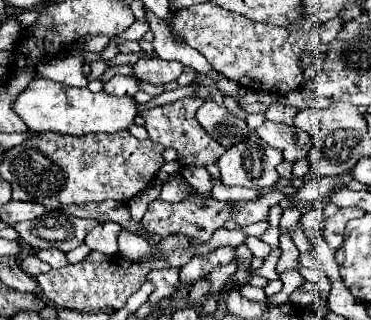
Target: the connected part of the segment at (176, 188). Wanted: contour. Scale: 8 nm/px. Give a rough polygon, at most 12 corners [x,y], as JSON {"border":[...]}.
{"border":[[181,179],[163,185],[159,199],[181,201],[187,185]]}

